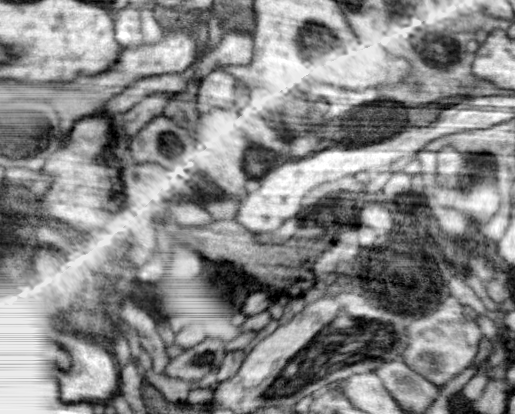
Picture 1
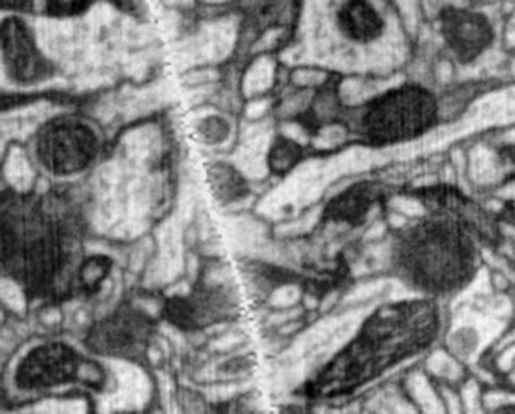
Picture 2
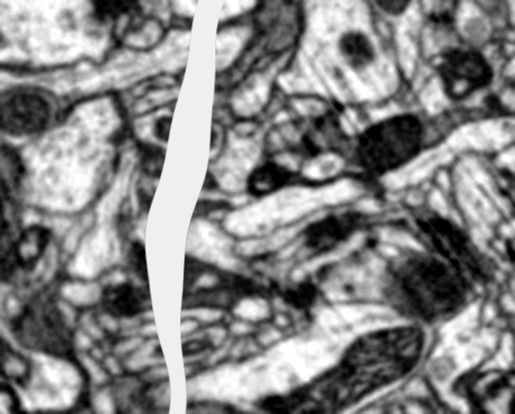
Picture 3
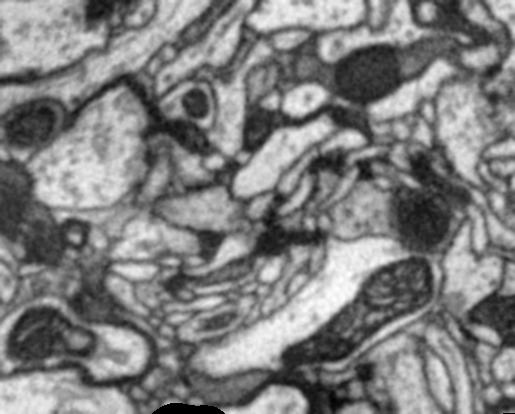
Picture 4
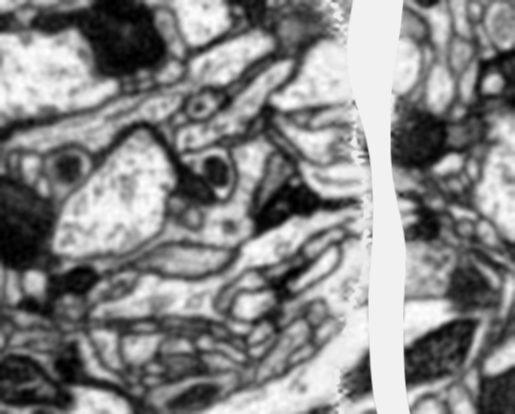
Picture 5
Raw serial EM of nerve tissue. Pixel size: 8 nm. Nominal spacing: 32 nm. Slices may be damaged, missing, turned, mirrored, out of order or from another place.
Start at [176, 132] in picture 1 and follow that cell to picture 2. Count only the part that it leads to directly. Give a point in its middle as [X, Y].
[206, 129]

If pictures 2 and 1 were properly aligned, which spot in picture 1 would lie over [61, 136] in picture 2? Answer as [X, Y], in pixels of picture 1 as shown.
[15, 122]

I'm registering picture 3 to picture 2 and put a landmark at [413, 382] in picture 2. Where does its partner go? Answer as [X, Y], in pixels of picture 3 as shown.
[388, 410]

